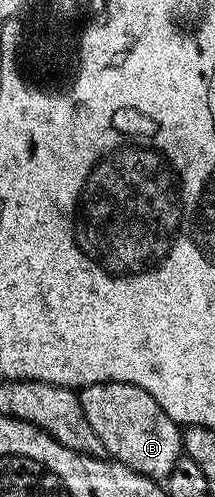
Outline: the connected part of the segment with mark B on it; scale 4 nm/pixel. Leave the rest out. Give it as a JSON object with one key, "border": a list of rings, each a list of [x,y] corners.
{"border":[[[109,382],[82,389],[79,392],[79,401],[81,410],[85,410],[85,418],[89,418],[89,426],[93,426],[97,438],[101,438],[103,451],[110,459],[137,470],[137,474],[147,476],[150,480],[166,481],[179,457],[184,455],[183,434],[180,425],[175,424],[173,418],[169,418],[169,414],[161,410],[161,406],[157,406],[153,394],[145,394],[141,386],[133,386],[125,382]]]}

